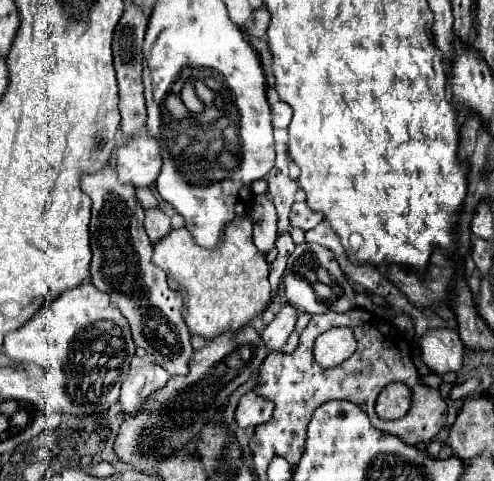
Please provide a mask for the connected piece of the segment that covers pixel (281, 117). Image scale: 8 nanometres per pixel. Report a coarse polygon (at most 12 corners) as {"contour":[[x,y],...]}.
{"contour":[[285,102],[271,106],[271,122],[275,128],[287,128],[291,108]]}

